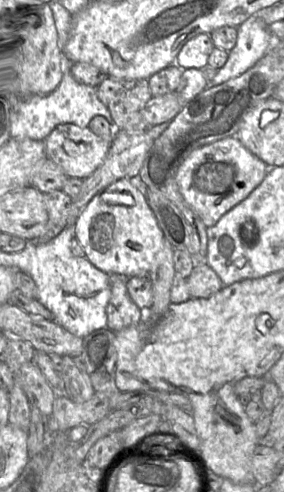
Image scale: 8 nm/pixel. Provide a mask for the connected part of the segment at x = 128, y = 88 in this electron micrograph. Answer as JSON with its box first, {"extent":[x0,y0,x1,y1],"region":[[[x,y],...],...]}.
{"extent":[97,78,153,133],"region":[[[106,78],[97,88],[97,96],[108,108],[115,130],[145,133],[149,127],[141,111],[153,97],[148,79]]]}

